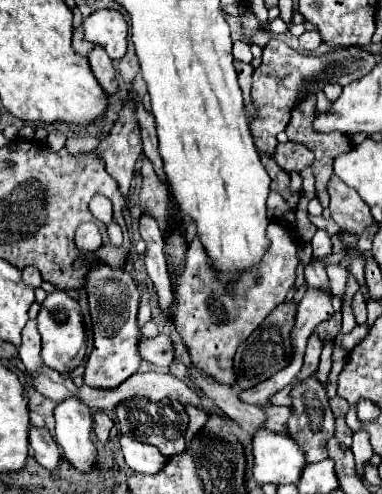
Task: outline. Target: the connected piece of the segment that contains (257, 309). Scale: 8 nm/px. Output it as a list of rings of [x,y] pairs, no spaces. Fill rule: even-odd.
[[[271,221],[267,227],[267,237],[271,241],[271,247],[255,269],[239,275],[239,279],[233,283],[235,293],[233,285],[227,285],[225,289],[223,283],[215,281],[205,249],[197,239],[191,241],[185,253],[185,267],[183,271],[179,271],[179,277],[171,277],[177,301],[173,321],[183,345],[189,349],[191,363],[207,377],[213,377],[217,383],[229,387],[235,385],[233,355],[237,347],[281,301],[285,301],[287,291],[295,283],[295,269],[299,265],[299,259],[297,243],[291,231],[277,221]]]

